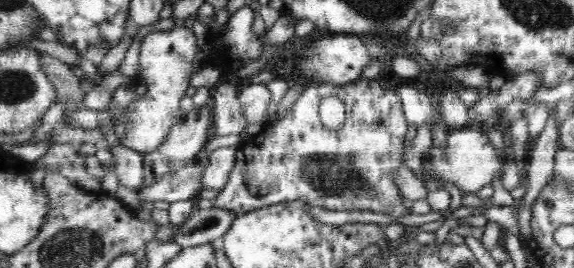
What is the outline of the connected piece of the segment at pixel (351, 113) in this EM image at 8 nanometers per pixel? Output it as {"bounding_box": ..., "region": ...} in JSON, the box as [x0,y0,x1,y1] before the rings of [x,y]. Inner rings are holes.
{"bounding_box":[212,73,413,217],"region":[[[386,73],[382,75],[381,80],[358,78],[346,87],[338,87],[342,89],[338,97],[345,105],[345,122],[337,131],[326,128],[320,122],[319,115],[314,117],[308,113],[308,107],[312,109],[312,101],[308,95],[314,93],[314,87],[322,85],[309,85],[283,119],[263,126],[262,139],[259,139],[259,129],[256,129],[249,139],[238,147],[227,184],[212,201],[213,207],[234,210],[240,215],[280,202],[302,200],[310,206],[318,206],[328,211],[376,211],[395,217],[413,213],[403,204],[403,194],[393,178],[393,171],[404,166],[402,148],[409,124],[402,100],[398,96],[400,83],[393,81]]]}

